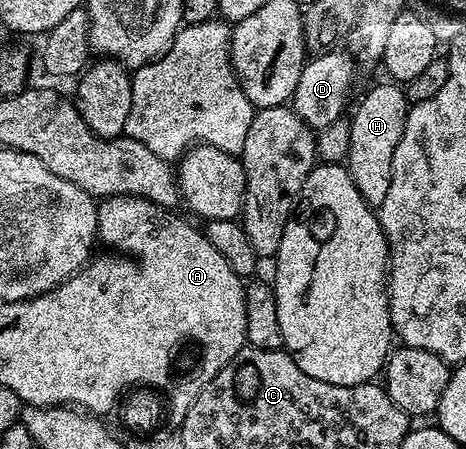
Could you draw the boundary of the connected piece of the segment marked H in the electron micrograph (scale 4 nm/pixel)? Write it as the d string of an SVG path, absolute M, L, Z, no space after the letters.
M384 80L381 86L368 90L364 99L355 106L350 114L350 148L346 165L358 192L373 208L378 208L382 200L386 200L386 192L390 188L390 176L394 164L394 148L398 148L398 140L402 140L402 132L406 128L406 116L410 109L408 95L399 85Z

